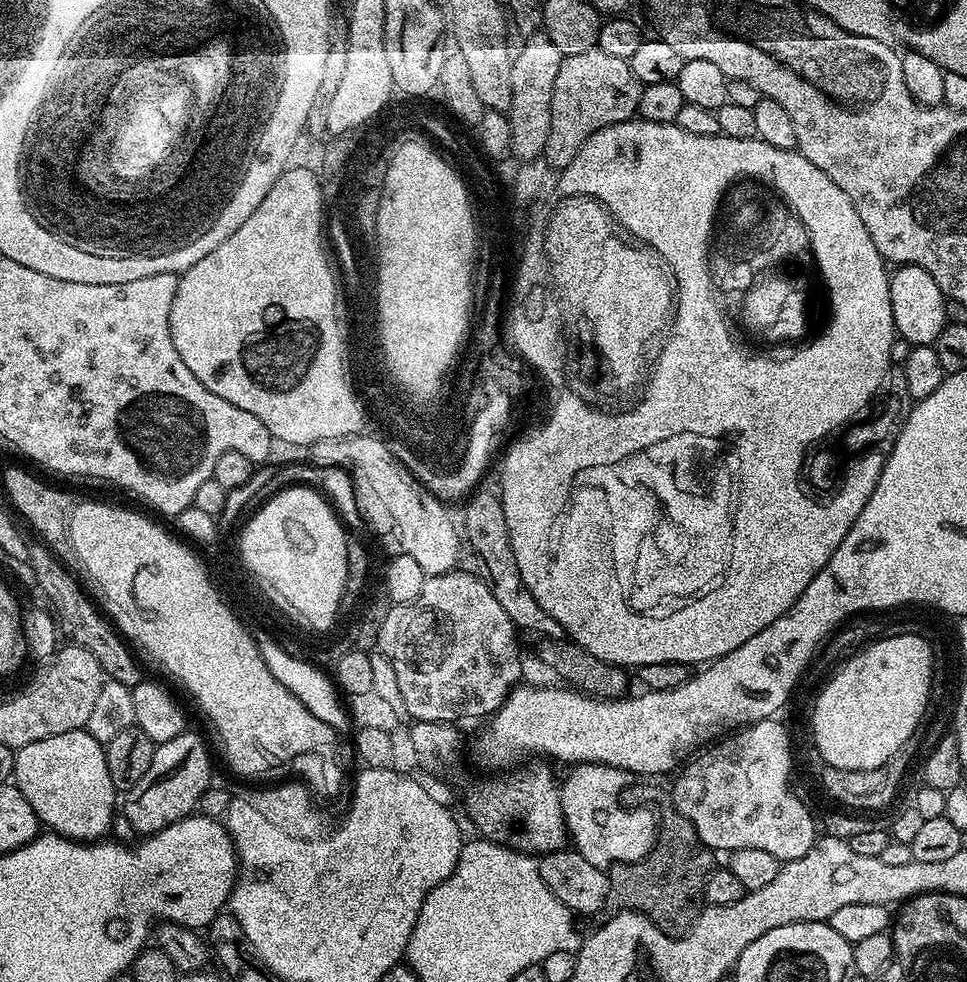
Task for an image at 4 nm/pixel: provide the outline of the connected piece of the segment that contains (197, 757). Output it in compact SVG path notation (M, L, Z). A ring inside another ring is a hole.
M186 730L170 742L156 745L154 758L150 758L150 770L130 791L122 796L122 815L138 834L151 834L193 815L196 803L212 784L212 760L208 748L198 733Z

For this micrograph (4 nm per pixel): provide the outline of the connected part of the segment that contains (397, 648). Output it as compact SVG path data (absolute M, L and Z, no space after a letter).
M453 570L450 572L438 574L437 576L429 576L422 582L422 591L418 594L418 598L414 598L405 604L392 604L387 609L384 620L381 622L378 631L375 633L378 643L378 651L384 655L386 662L390 662L390 666L394 666L394 674L398 678L398 690L402 690L402 702L404 703L404 712L412 715L413 721L421 724L443 724L445 722L461 722L460 720L468 720L471 716L491 717L506 702L506 698L512 693L513 688L521 683L520 679L520 661L522 650L516 645L516 636L518 637L518 629L513 624L512 619L506 614L506 610L502 610L502 606L498 602L498 598L494 598L492 587L488 585L487 579L481 578L475 571L460 572L461 570Z

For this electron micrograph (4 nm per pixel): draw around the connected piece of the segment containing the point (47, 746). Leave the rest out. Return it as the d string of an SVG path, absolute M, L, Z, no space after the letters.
M86 730L54 734L54 738L42 738L38 742L30 742L30 746L15 749L14 783L26 802L30 802L34 814L45 829L68 840L81 842L96 842L109 835L114 813L118 808L118 793L110 782L110 770L106 766L104 750L105 745L99 744Z

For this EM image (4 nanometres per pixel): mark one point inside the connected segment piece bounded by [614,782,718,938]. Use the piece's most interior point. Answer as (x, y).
(667, 887)

